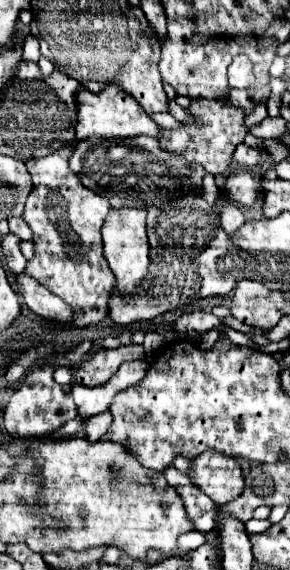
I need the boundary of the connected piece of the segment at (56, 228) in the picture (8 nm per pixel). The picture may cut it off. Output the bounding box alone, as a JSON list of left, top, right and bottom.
[23,140,117,328]

